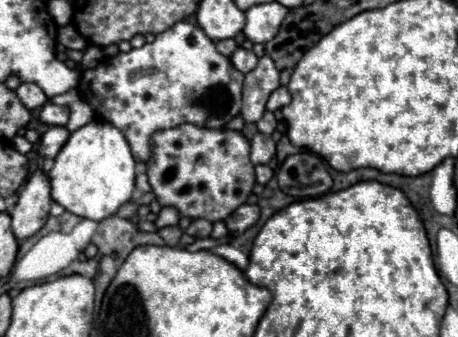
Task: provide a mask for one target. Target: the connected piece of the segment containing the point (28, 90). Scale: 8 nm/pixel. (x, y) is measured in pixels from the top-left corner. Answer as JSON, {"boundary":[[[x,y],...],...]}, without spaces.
{"boundary":[[[20,84],[18,90],[16,90],[20,102],[28,108],[28,110],[34,110],[34,108],[40,108],[48,98],[46,94],[36,86],[36,84]]]}

